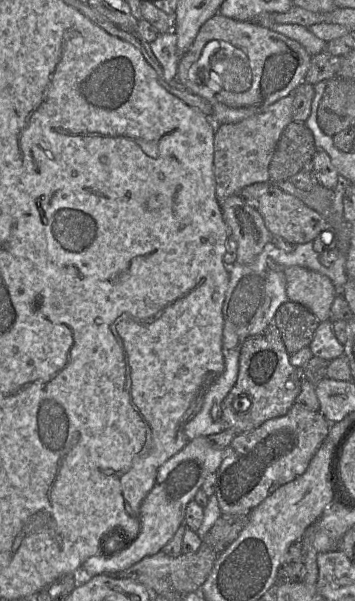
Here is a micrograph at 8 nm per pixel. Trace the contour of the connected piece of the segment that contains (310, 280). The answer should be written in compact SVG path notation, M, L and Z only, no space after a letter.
M271 259L267 262L271 269L283 271L289 301L306 307L319 322L330 320L331 305L337 292L327 276L301 266L282 267Z

